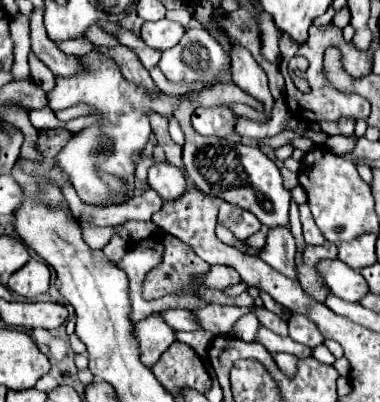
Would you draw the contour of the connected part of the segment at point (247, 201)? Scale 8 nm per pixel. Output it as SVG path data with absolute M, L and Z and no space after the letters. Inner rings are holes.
M180 101L174 119L180 121L182 131L186 135L184 143L184 165L188 179L206 195L222 197L224 201L242 207L258 217L258 221L266 227L278 227L288 225L288 205L290 205L290 191L282 185L282 175L276 167L276 163L260 151L260 147L244 145L232 139L220 139L220 137L202 137L196 135L196 131L190 125L190 113L192 103Z

